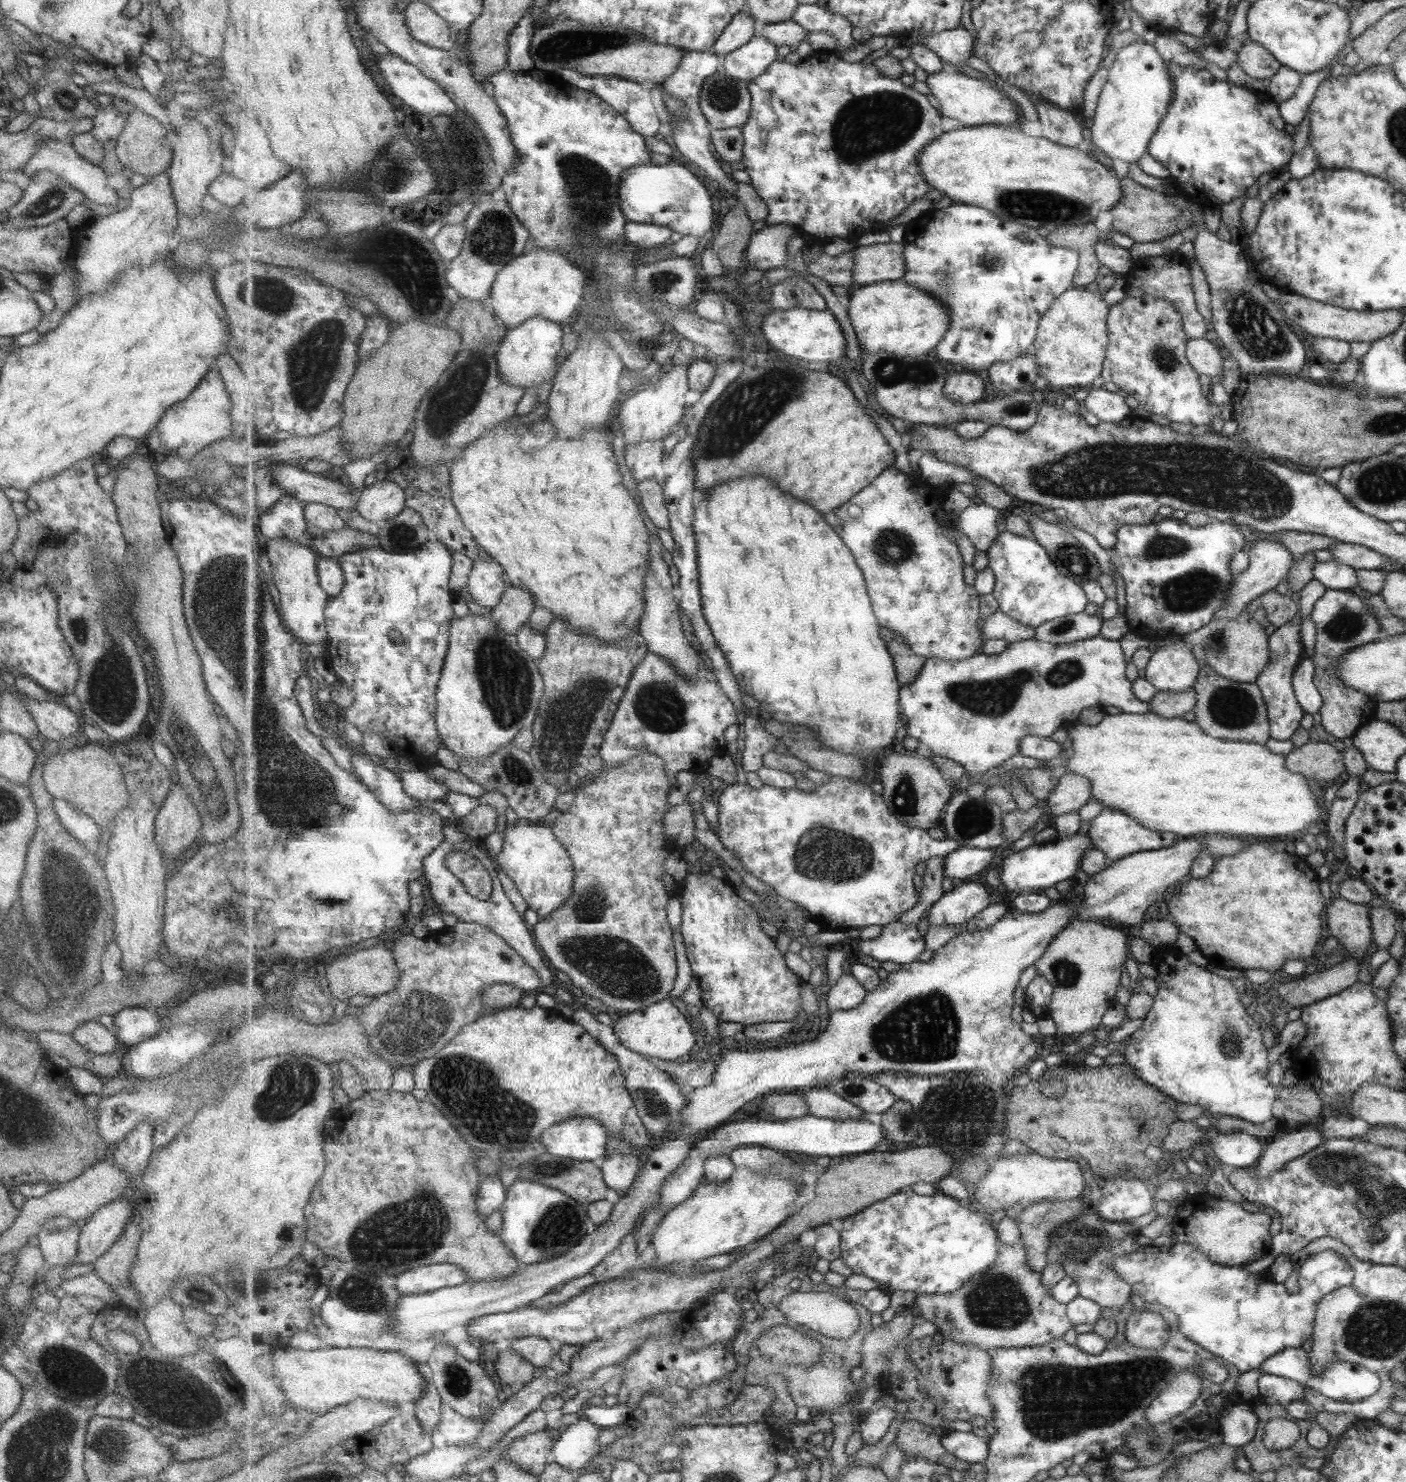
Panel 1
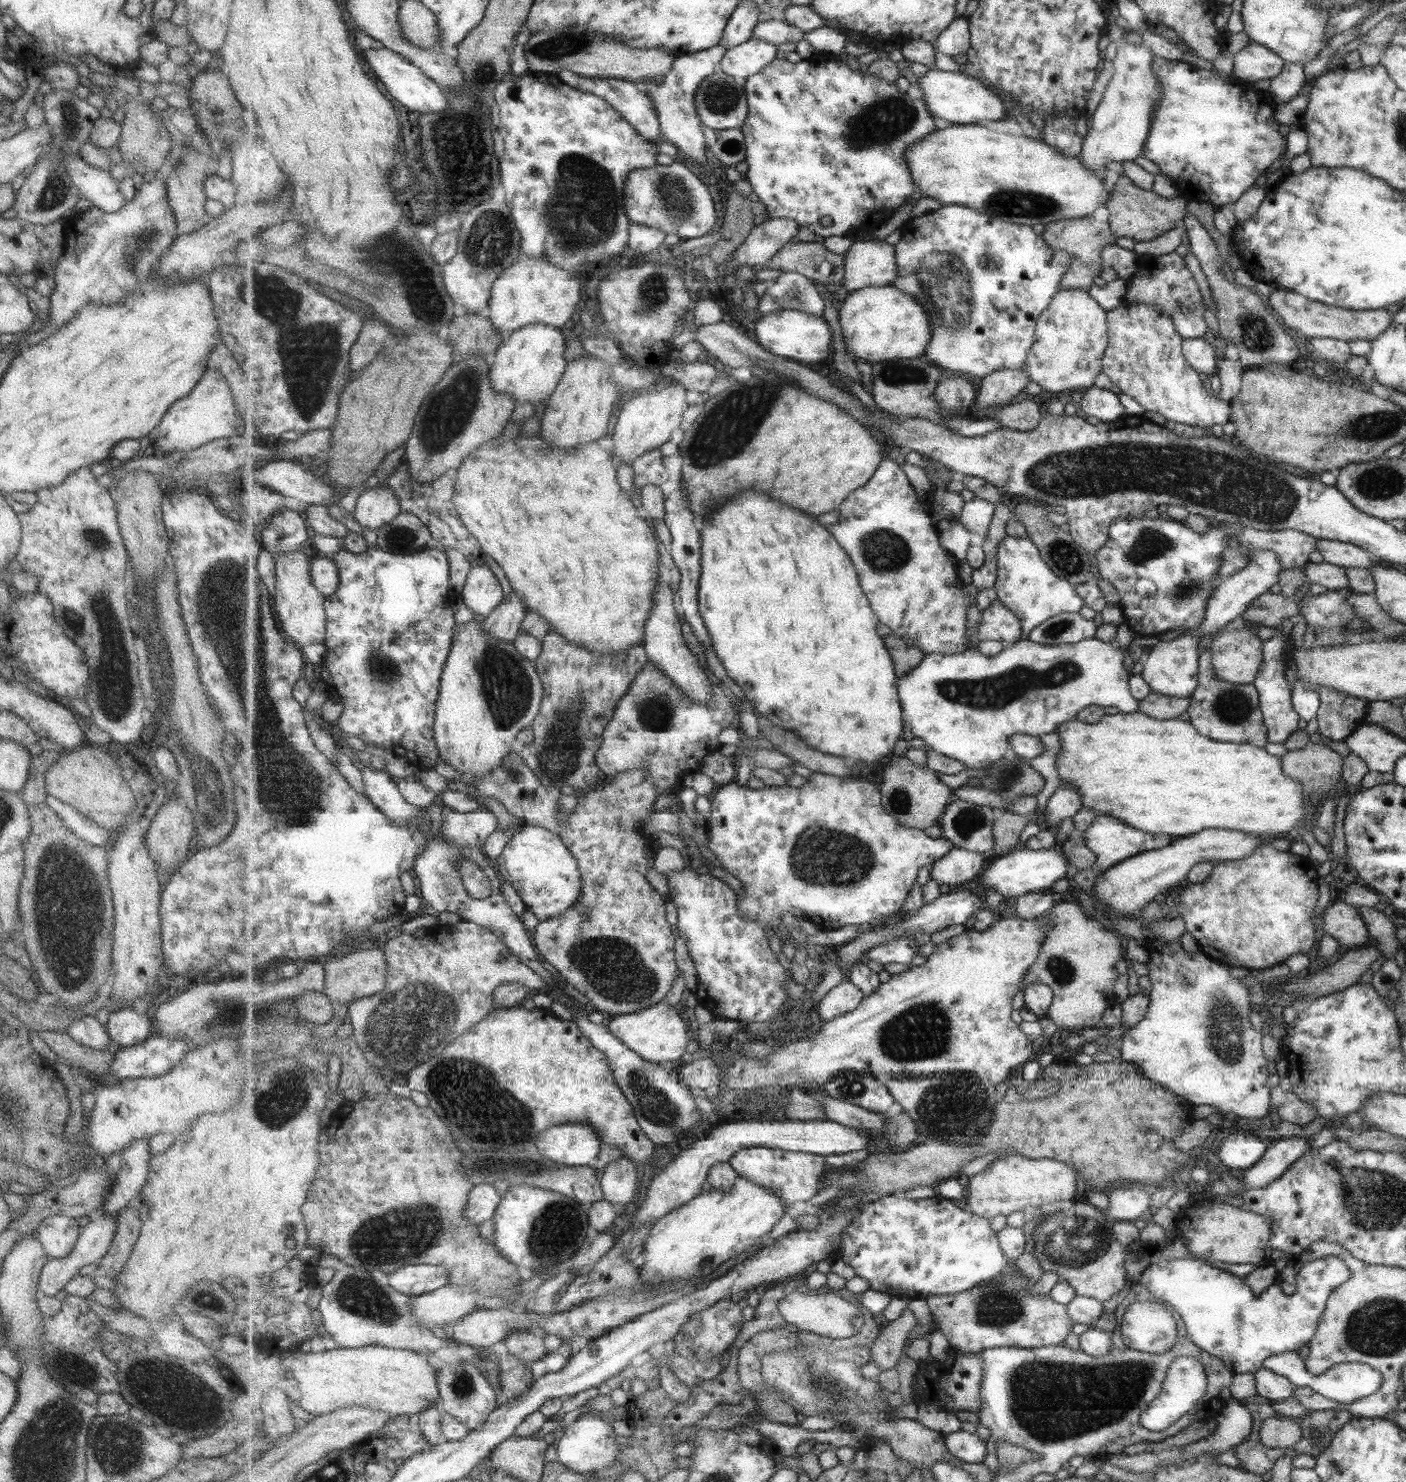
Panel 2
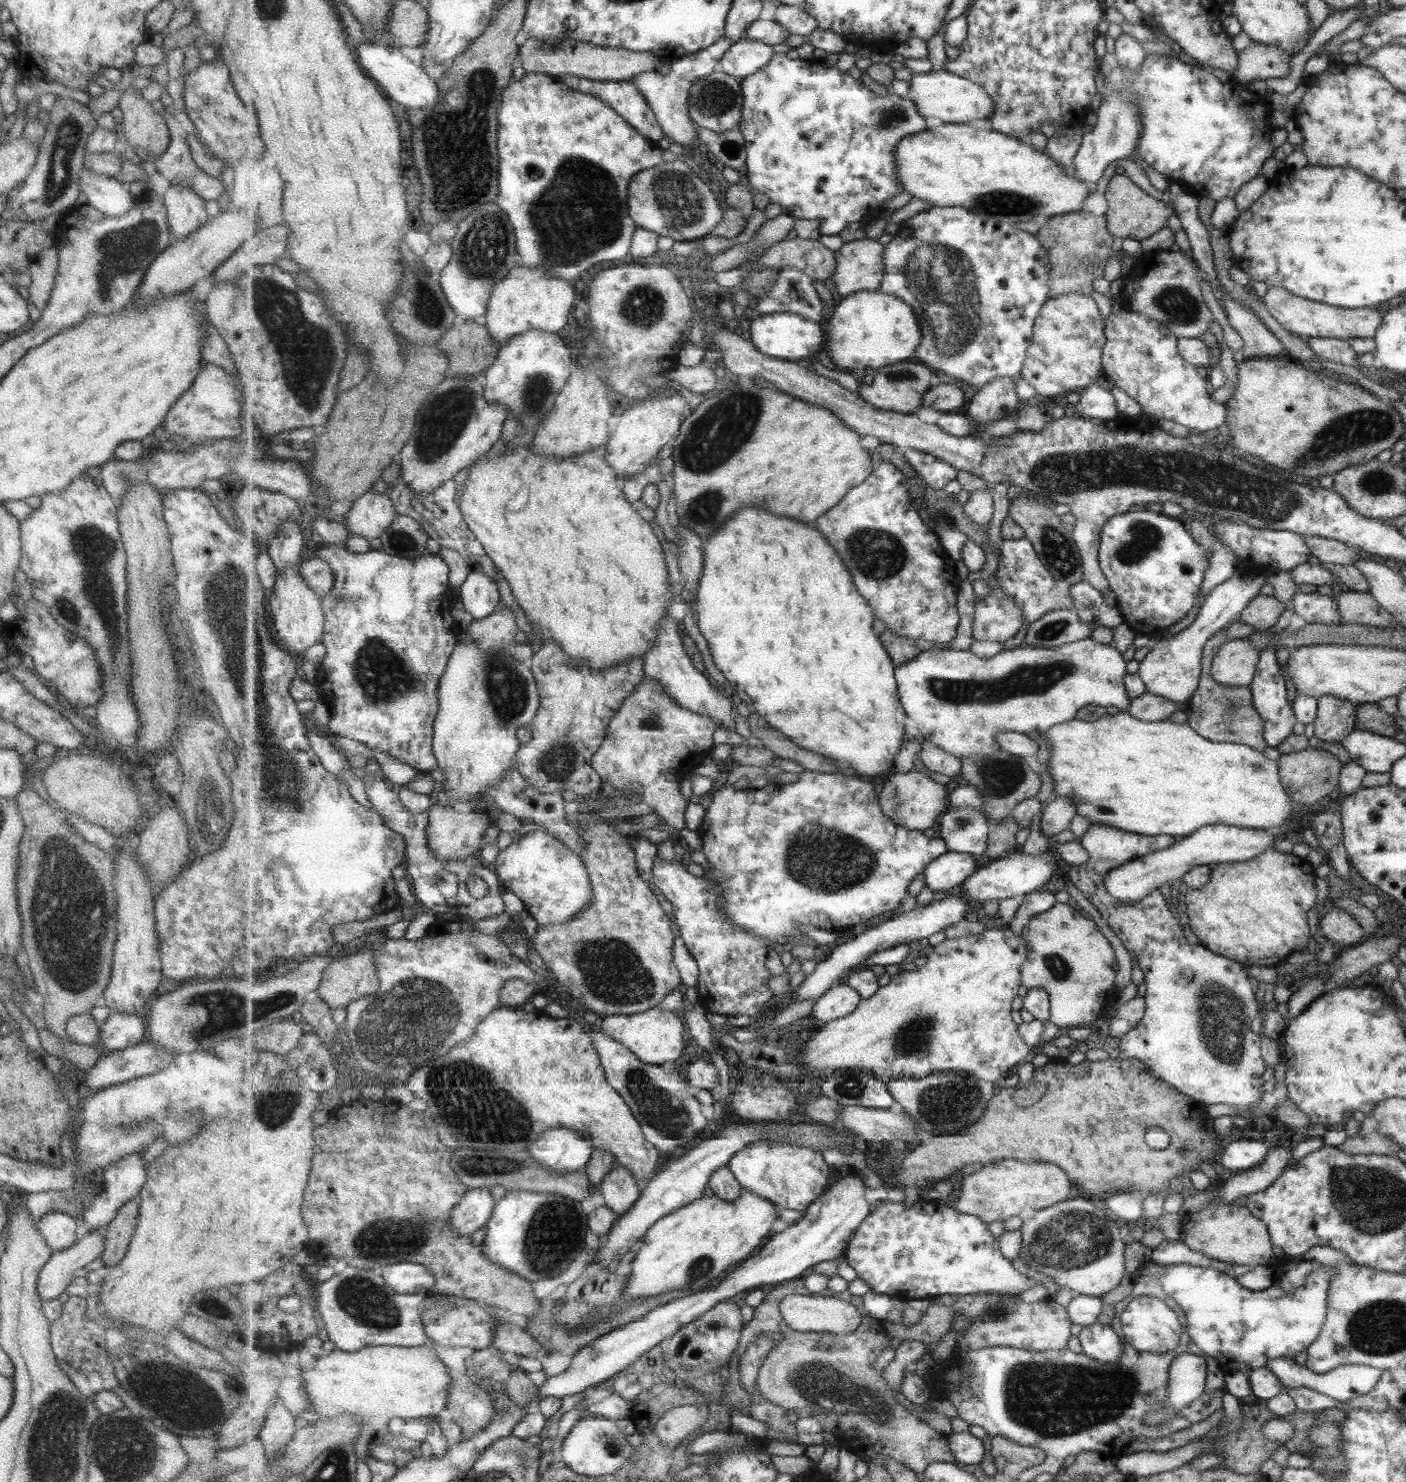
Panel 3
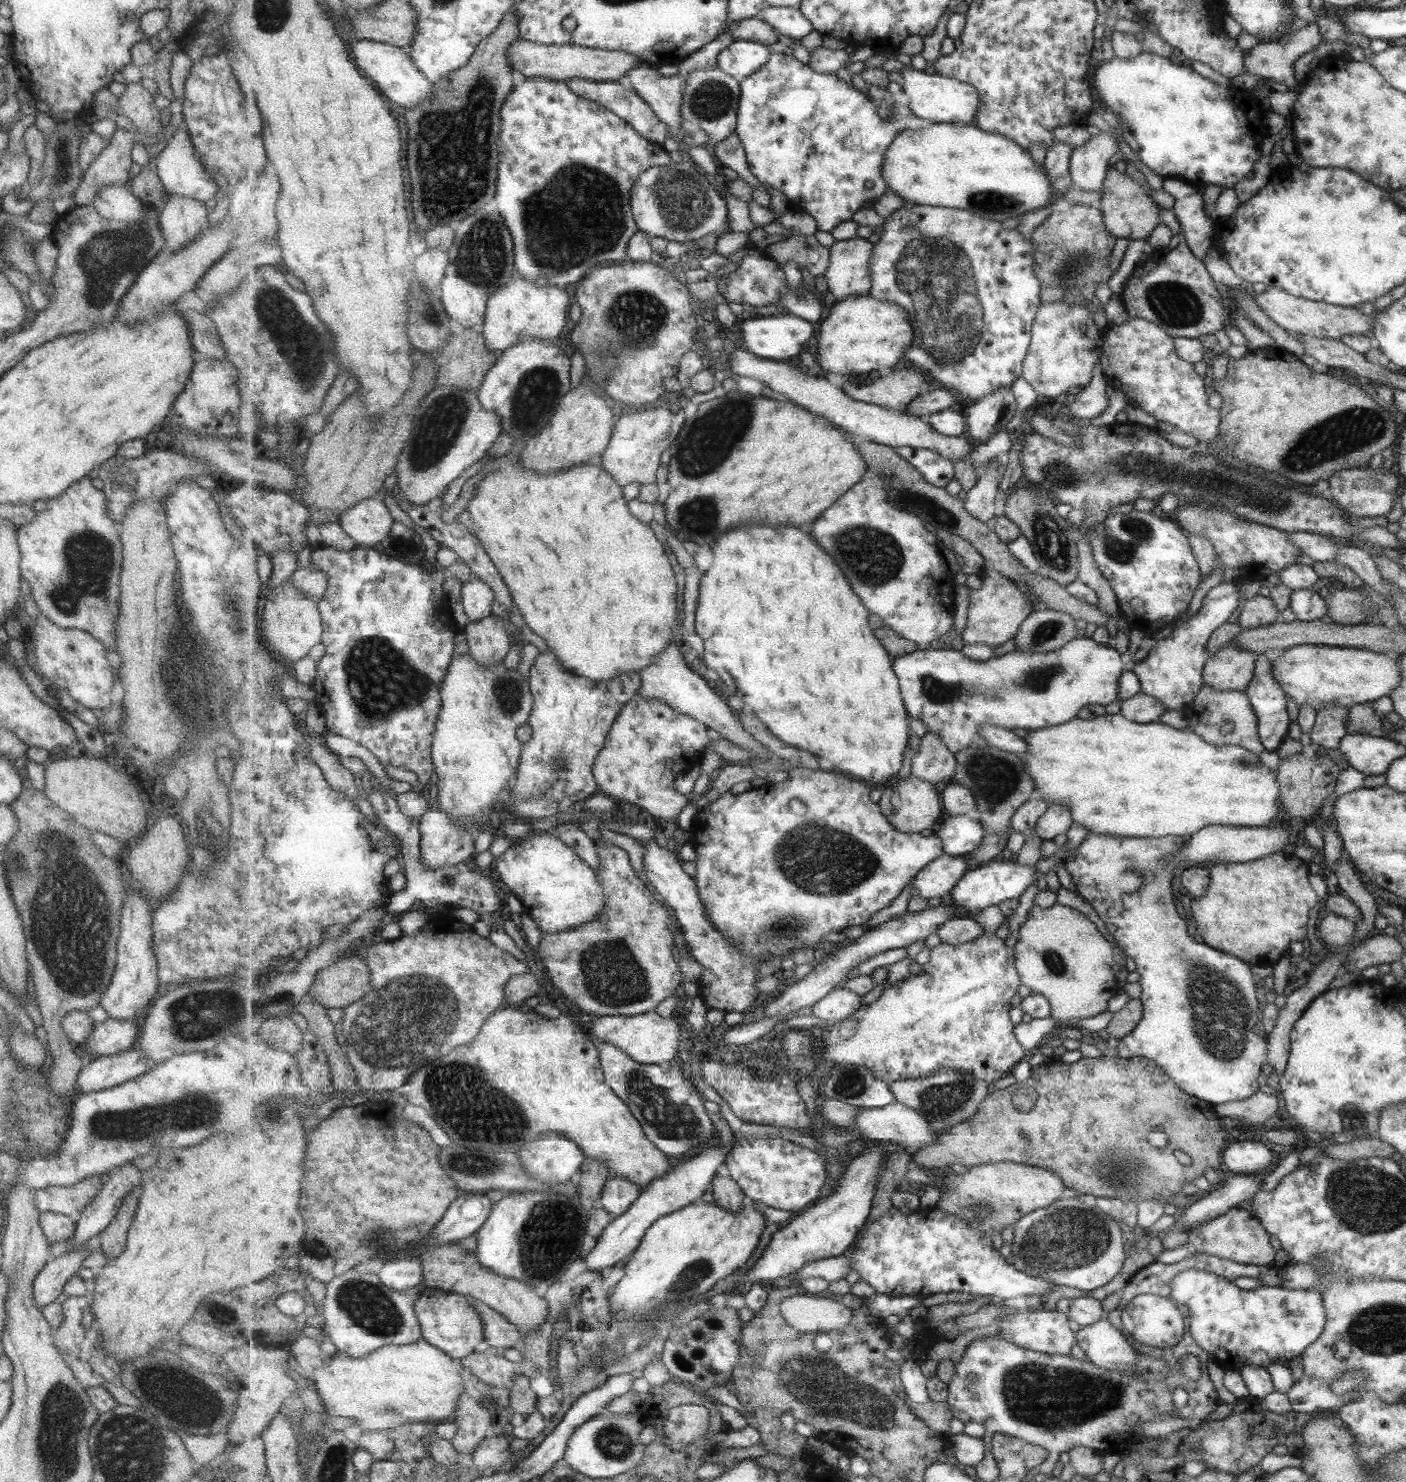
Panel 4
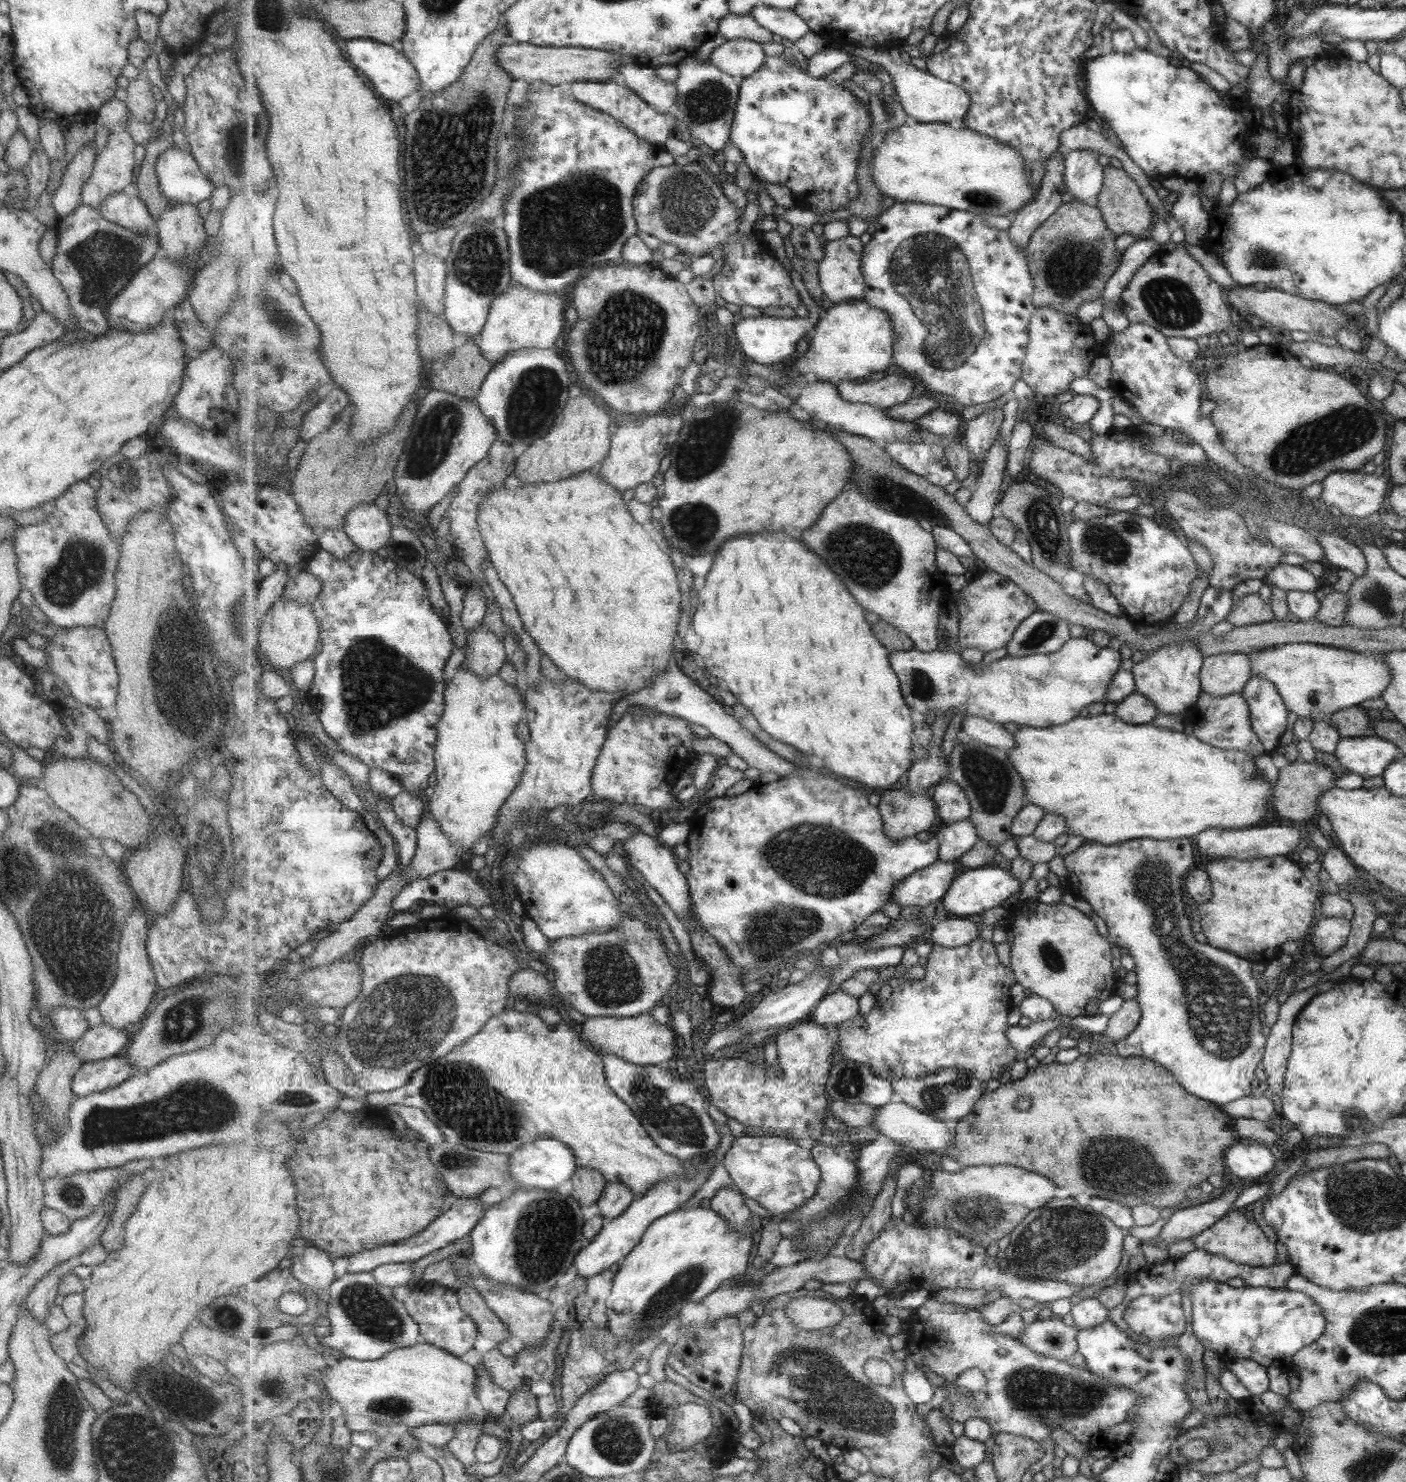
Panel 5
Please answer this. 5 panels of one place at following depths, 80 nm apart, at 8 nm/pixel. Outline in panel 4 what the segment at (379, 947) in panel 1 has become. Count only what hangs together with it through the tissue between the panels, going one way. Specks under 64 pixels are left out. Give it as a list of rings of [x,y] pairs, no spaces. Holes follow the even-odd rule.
[[[357,956],[337,961],[334,965],[321,969],[309,995],[325,1008],[345,1010],[372,989],[372,974],[366,961]]]

